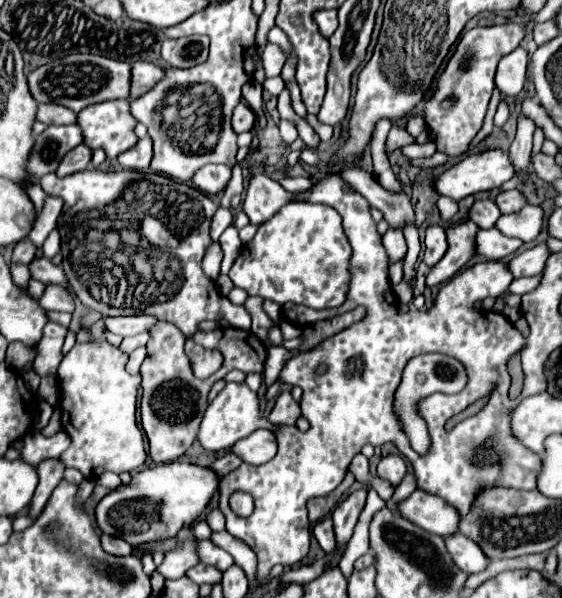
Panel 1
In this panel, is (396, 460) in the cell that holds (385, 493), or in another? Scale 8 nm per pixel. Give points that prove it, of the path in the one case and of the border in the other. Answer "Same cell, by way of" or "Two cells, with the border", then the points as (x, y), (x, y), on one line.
Two cells, with the border (377, 476), (380, 479), (383, 479), (385, 482), (388, 482), (389, 486), (395, 488)

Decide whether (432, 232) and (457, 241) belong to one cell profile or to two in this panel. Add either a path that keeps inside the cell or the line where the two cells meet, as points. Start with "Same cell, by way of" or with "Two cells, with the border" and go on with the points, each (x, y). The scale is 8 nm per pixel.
Two cells, with the border (431, 268), (435, 267), (436, 263), (446, 254), (448, 248), (446, 227)

